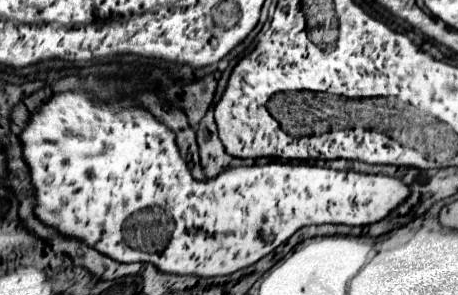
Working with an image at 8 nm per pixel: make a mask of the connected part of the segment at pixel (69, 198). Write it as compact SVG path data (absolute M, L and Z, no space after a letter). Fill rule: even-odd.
M61 93L55 95L47 105L43 105L37 113L31 115L29 129L23 131L23 145L25 145L25 161L31 169L31 181L37 189L37 207L35 213L43 223L49 223L57 231L69 237L83 239L89 247L95 247L103 255L123 261L123 263L153 263L159 271L163 273L173 273L173 275L197 275L197 277L217 277L217 275L229 275L233 271L239 271L243 267L253 265L267 253L271 253L275 247L285 243L297 229L307 227L307 225L321 225L321 223L343 223L343 225L371 225L383 217L389 215L391 209L395 209L405 197L407 197L407 187L395 177L387 175L365 175L365 173L353 173L353 171L335 171L329 167L319 167L319 165L307 165L307 163L265 163L265 165L251 165L251 167L235 167L235 169L225 169L217 177L209 181L197 181L191 177L189 167L185 159L179 155L179 149L175 145L175 135L167 131L157 119L141 111L133 103L123 103L123 105L97 106L93 105L91 97L83 96L85 93Z

